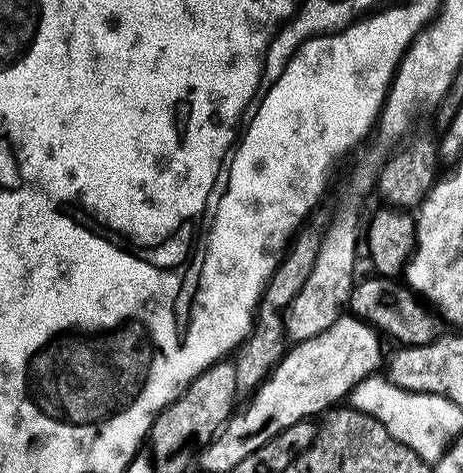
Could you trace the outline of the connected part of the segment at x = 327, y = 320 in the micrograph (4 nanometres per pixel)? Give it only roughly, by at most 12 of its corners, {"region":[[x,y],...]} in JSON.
{"region":[[341,212],[291,306],[289,333],[320,335],[357,279],[359,215]]}

